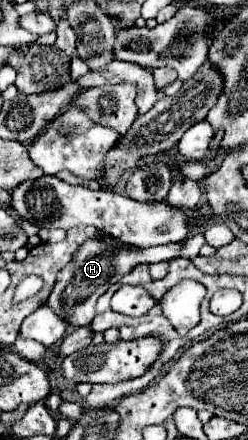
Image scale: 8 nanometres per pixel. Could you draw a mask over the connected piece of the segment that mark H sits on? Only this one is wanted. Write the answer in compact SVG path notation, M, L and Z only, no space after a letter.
M92 236L76 250L72 262L68 266L64 266L64 270L58 274L56 286L54 286L54 290L48 298L48 306L52 310L58 310L58 314L64 314L68 318L70 326L88 326L94 318L96 300L112 284L116 284L124 274L128 274L138 264L152 264L152 262L170 260L180 250L182 250L180 242L176 246L150 246L150 248L130 246L128 250L124 250L124 248L106 248L106 244L100 236Z

